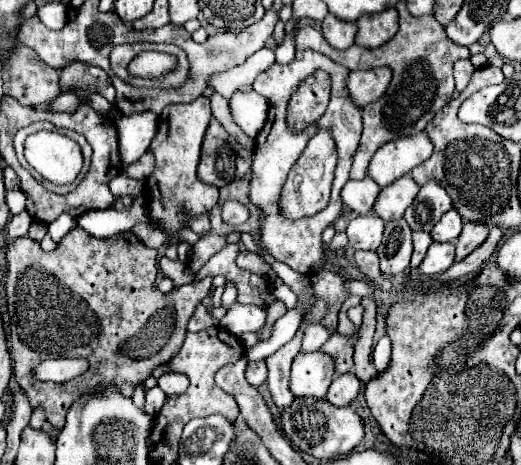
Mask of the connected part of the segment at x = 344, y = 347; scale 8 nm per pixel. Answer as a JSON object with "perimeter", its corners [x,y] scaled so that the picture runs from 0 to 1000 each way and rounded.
{"perimeter":[[[641,718],[641,723],[633,723],[630,735],[618,740],[614,757],[641,770],[641,800],[645,804],[664,804],[676,796],[676,787],[679,787],[679,778],[676,778],[679,735],[683,735],[683,723],[676,731],[660,731],[660,723]]]}

